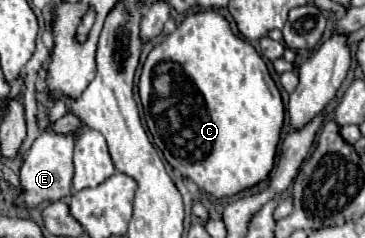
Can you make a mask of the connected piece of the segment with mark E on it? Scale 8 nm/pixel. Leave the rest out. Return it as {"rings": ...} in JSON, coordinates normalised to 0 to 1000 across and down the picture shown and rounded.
{"rings":[[[153,420],[153,437],[137,462],[132,529],[115,546],[115,563],[93,588],[82,647],[66,672],[66,697],[55,714],[55,773],[60,815],[49,832],[49,857],[71,874],[99,874],[115,840],[192,840],[197,815],[197,630],[208,597],[208,563],[159,563],[148,555],[148,513],[170,487],[181,487],[186,454],[175,420]]]}

